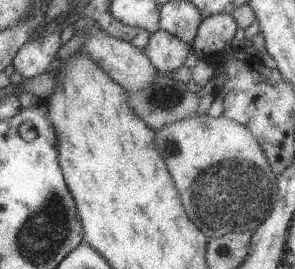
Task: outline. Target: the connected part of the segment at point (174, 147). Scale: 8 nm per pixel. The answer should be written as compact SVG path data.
M198 114L196 117L178 120L173 124L166 124L161 130L155 130L155 148L159 150L159 154L167 164L167 170L181 194L187 216L207 235L209 240L233 232L253 234L273 212L279 194L277 174L273 172L259 140L241 123L225 118L223 115L211 117Z

